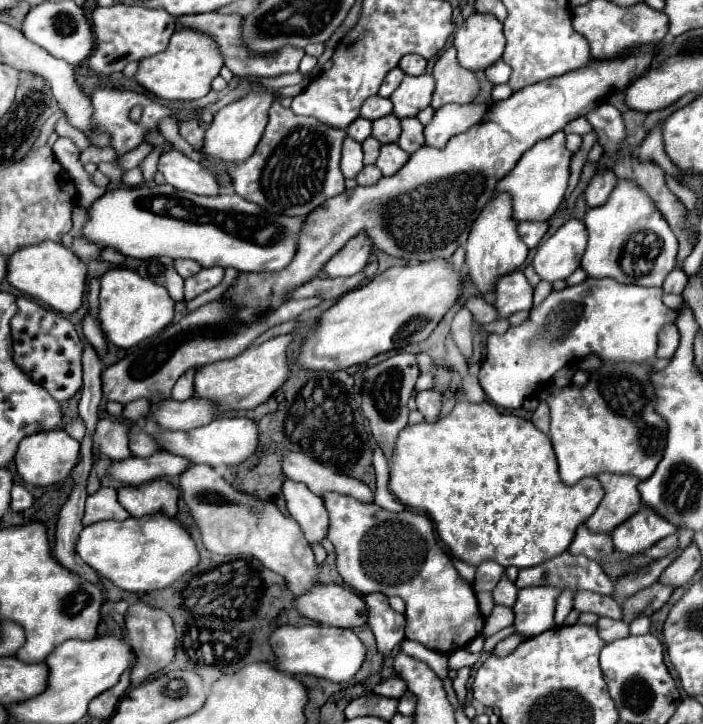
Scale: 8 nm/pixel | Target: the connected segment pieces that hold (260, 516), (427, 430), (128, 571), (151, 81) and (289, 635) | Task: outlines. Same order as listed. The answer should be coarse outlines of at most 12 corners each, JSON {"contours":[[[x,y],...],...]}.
{"contours":[[[209,465],[179,487],[203,545],[253,555],[293,597],[319,583],[299,525]],[[459,401],[389,489],[469,565],[563,553],[601,503],[551,439]],[[161,513],[81,531],[77,553],[133,593],[199,563],[187,527]],[[183,27],[135,81],[161,99],[199,99],[225,65],[213,37]],[[281,625],[281,671],[351,681],[365,647],[351,629]]]}

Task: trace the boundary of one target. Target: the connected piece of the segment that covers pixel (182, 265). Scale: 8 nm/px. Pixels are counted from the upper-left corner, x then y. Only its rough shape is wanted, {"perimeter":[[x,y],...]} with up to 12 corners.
{"perimeter":[[175,261],[175,269],[183,279],[201,271],[197,261]]}

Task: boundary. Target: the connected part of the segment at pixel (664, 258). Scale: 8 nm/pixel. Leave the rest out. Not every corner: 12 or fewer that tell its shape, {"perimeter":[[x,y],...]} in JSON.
{"perimeter":[[617,179],[583,219],[587,277],[661,287],[679,241],[651,197]]}

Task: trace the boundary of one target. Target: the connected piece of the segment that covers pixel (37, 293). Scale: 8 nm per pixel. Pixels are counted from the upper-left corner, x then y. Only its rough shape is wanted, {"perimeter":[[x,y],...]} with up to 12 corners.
{"perimeter":[[43,241],[9,257],[7,281],[59,313],[83,303],[87,265]]}

